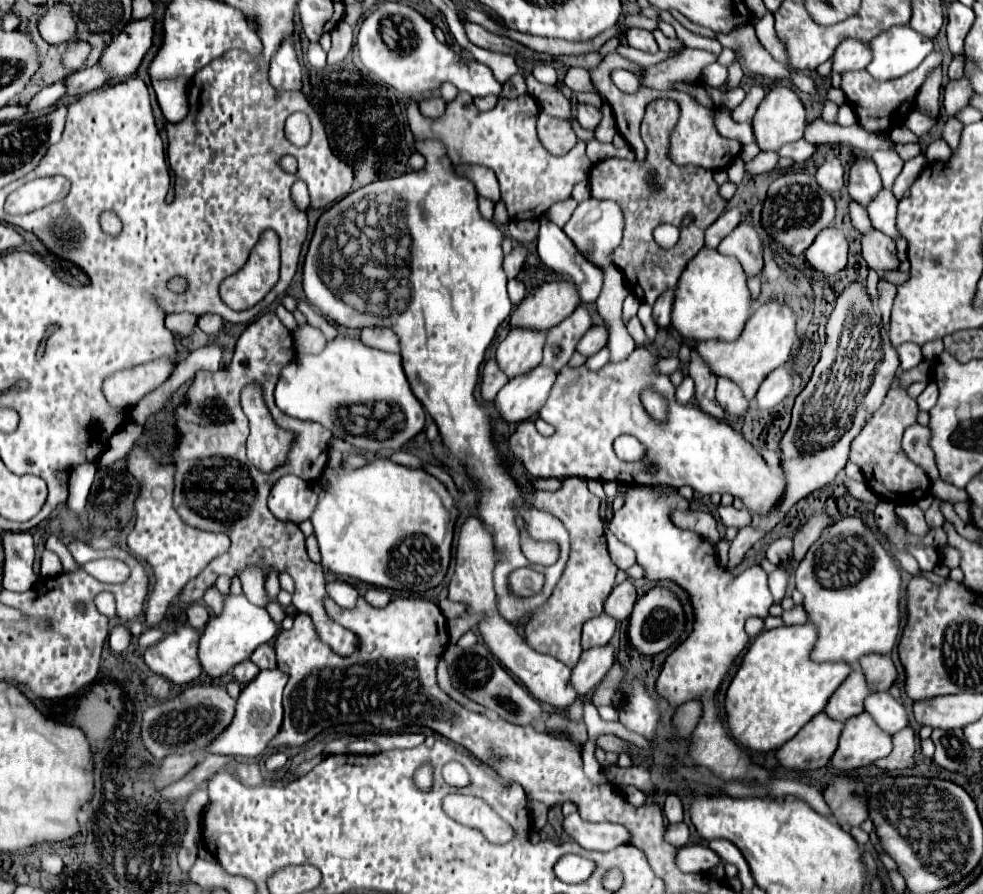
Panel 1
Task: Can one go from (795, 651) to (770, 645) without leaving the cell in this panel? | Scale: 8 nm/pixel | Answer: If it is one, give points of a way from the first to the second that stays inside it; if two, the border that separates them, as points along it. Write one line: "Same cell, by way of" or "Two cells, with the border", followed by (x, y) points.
Same cell, by way of (784, 643)

